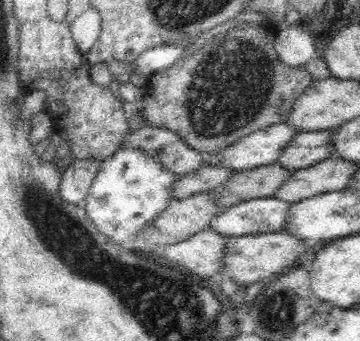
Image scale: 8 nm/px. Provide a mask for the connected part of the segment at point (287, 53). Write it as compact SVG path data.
M305 24L279 29L274 47L281 62L290 67L306 66L310 60L318 57L315 43Z

